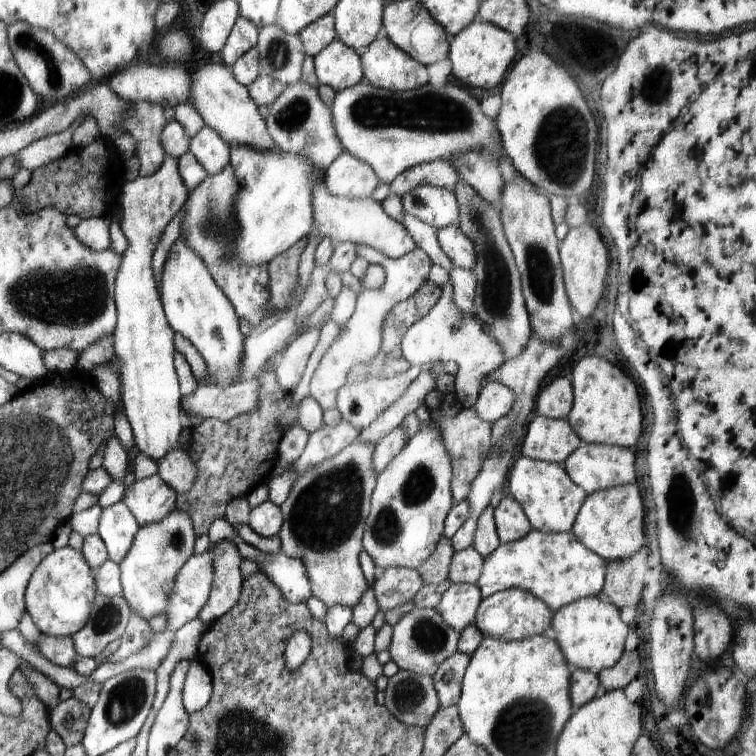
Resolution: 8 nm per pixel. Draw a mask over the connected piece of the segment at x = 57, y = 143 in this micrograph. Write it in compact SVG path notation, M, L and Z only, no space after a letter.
M74 126L68 127L64 132L48 135L32 142L30 146L26 146L16 154L18 162L22 167L33 171L62 158L73 148L72 135L74 130Z

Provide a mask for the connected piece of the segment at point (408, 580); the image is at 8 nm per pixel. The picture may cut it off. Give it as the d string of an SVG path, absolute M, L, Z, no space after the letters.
M408 567L386 568L373 582L372 590L379 610L388 611L414 600L424 586L417 569Z

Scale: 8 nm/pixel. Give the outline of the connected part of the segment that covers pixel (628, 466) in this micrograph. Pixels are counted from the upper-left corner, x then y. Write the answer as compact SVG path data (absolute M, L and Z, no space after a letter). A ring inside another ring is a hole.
M581 441L580 446L562 464L570 480L581 486L586 494L594 494L600 490L606 490L614 486L626 486L637 482L634 473L634 449L586 443Z

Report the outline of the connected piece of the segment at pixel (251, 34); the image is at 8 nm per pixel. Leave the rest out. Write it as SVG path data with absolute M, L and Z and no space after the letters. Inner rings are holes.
M240 15L217 59L224 64L231 65L238 60L238 57L244 56L257 45L258 37L259 28L253 22Z

